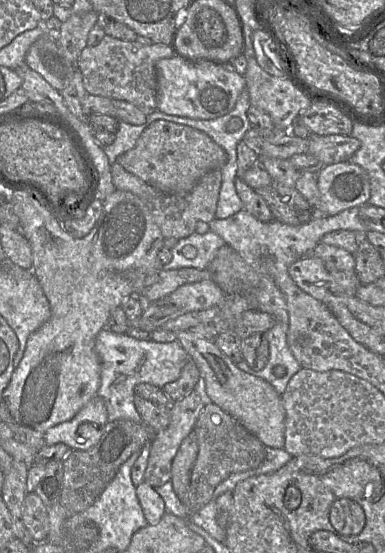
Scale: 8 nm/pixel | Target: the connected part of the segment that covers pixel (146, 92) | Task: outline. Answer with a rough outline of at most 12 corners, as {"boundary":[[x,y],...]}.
{"boundary":[[109,35],[86,46],[88,94],[157,111],[156,63],[169,45]]}

